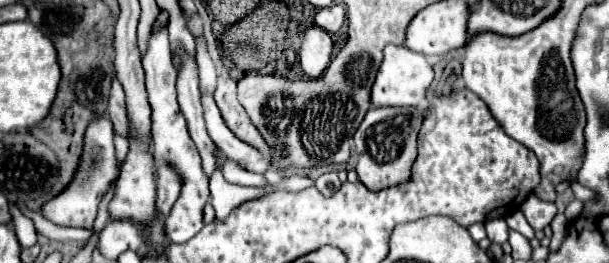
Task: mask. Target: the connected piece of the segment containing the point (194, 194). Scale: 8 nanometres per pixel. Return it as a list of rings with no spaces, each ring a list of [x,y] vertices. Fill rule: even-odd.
[[[159,25],[151,29],[147,53],[143,55],[143,69],[147,77],[149,105],[153,109],[151,135],[155,141],[155,161],[171,163],[175,171],[183,177],[181,195],[175,201],[169,217],[165,217],[165,235],[169,237],[171,243],[187,243],[191,237],[195,237],[203,229],[203,207],[209,201],[209,179],[201,171],[201,157],[197,153],[197,147],[193,145],[193,139],[187,133],[185,117],[181,115],[177,105],[177,93],[175,93],[177,71],[171,61],[167,25]]]

